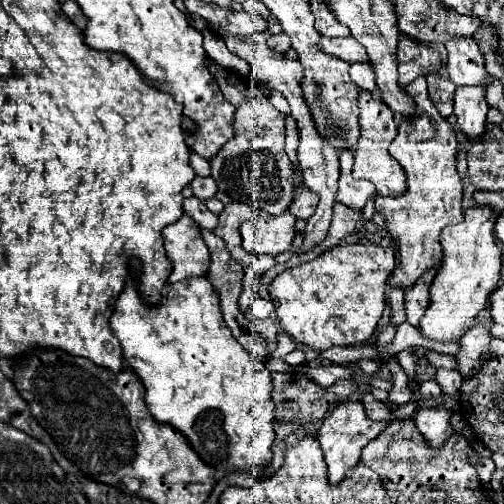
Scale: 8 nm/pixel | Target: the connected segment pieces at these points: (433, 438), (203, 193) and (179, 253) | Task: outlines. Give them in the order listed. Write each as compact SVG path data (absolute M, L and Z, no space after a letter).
M421 406L417 408L415 414L415 424L419 428L419 432L425 436L425 440L437 450L443 446L443 442L453 434L451 426L451 416L455 414L455 410L449 410L445 406Z
M195 176L195 180L191 182L191 188L193 188L193 194L195 198L207 202L207 198L213 198L215 192L217 192L217 186L215 186L215 180L209 176L209 178L201 178L201 176Z
M181 216L175 224L163 230L165 250L171 256L173 272L169 282L179 282L185 278L205 276L209 266L209 250L201 238L199 226L191 218Z

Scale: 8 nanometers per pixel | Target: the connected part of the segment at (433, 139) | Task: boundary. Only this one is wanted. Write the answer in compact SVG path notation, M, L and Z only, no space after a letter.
M417 78L405 88L415 100L415 116L401 120L399 132L391 142L389 154L403 166L407 174L407 192L397 198L377 196L375 210L385 218L387 236L399 246L399 266L393 270L391 288L411 288L423 272L443 262L439 232L445 226L463 221L463 184L457 174L457 136L453 126L437 112L427 94L425 78Z

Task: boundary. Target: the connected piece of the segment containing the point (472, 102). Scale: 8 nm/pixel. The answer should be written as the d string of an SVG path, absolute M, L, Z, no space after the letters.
M479 86L457 88L455 92L457 130L461 130L467 140L475 140L483 134L487 110L489 106L485 102L485 88Z

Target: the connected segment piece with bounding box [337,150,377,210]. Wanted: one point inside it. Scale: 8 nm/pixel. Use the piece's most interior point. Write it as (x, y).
(354, 193)

